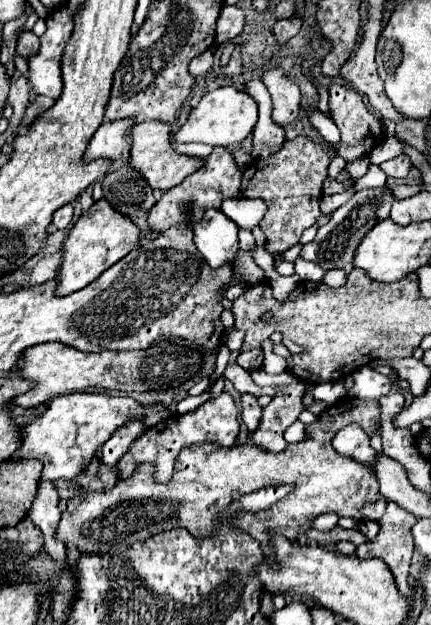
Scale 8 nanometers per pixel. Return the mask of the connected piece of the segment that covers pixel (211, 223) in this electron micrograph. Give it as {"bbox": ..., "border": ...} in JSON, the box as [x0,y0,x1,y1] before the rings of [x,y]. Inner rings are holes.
{"bbox":[192,210,238,268],"border":[[[206,210],[202,220],[192,228],[198,252],[208,266],[220,268],[232,264],[238,254],[238,226],[232,224],[220,210]]]}

